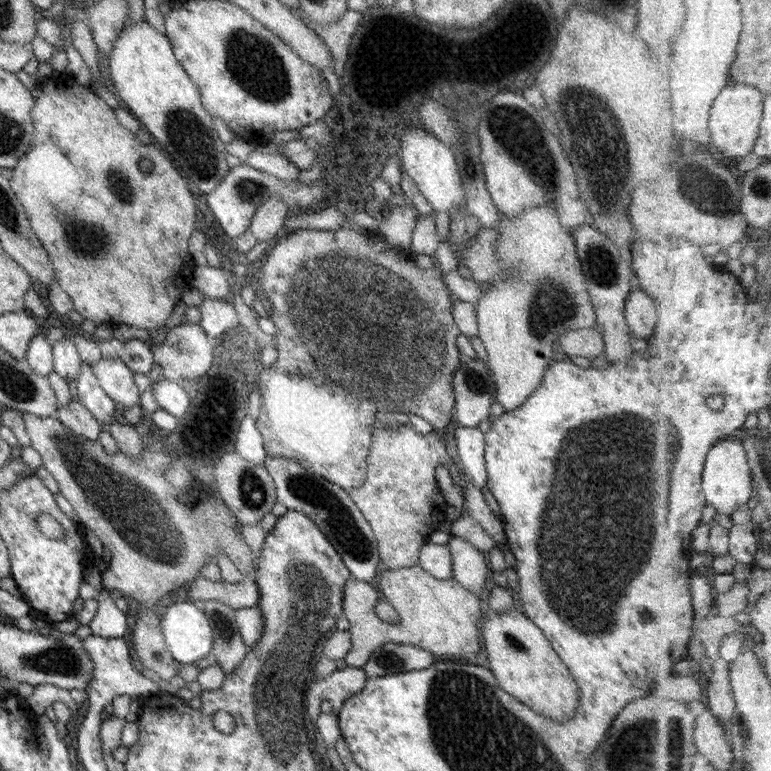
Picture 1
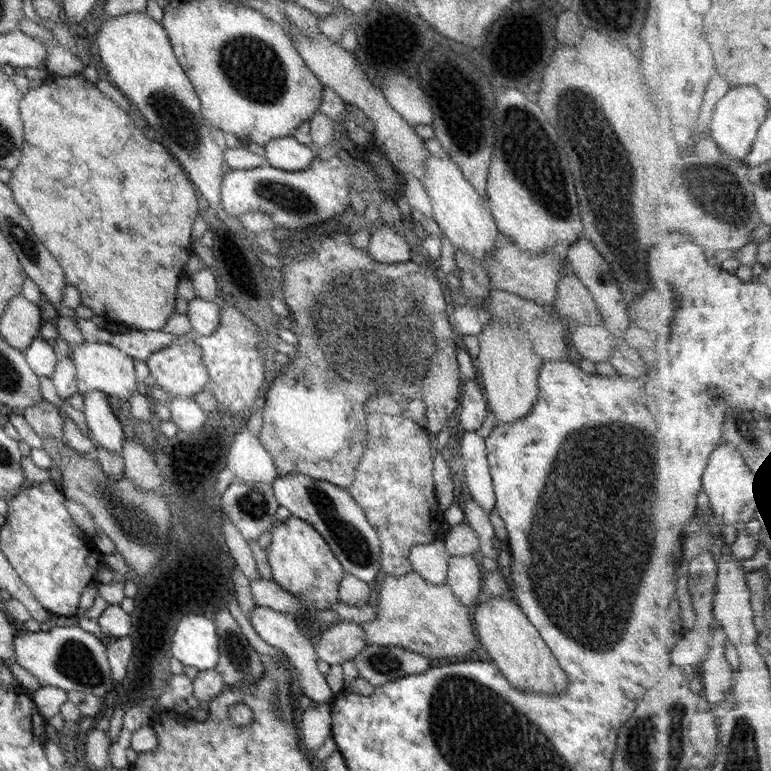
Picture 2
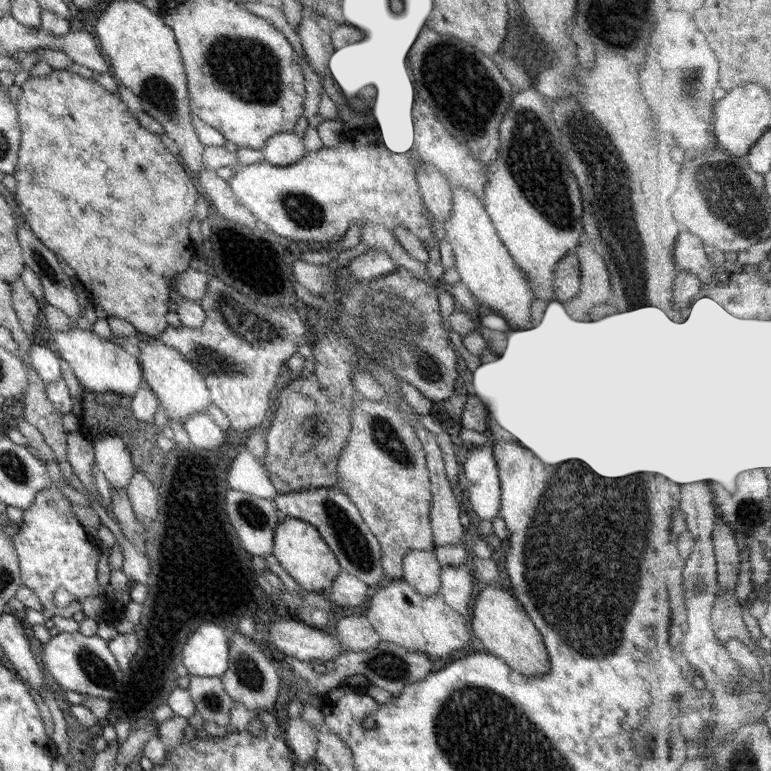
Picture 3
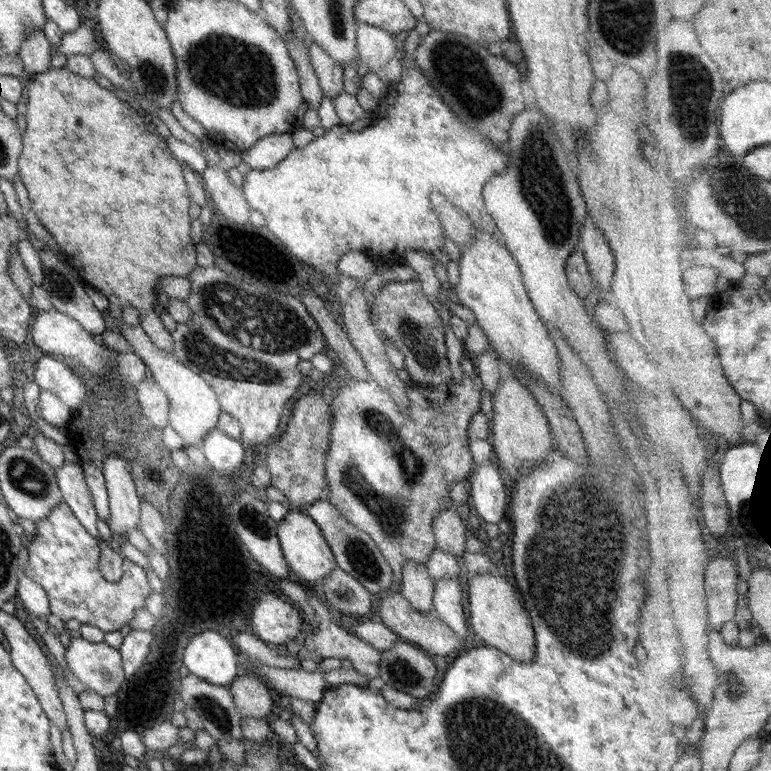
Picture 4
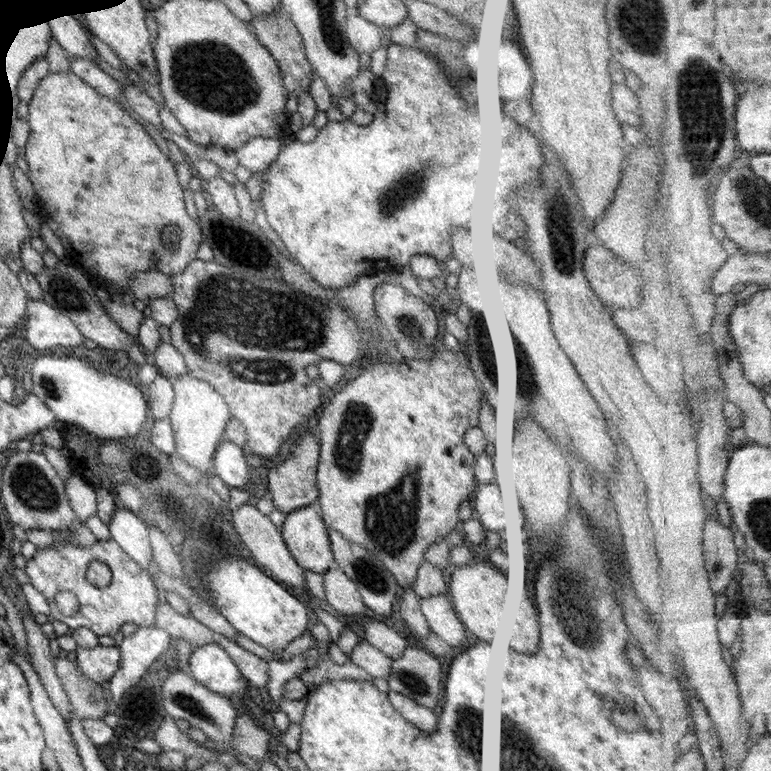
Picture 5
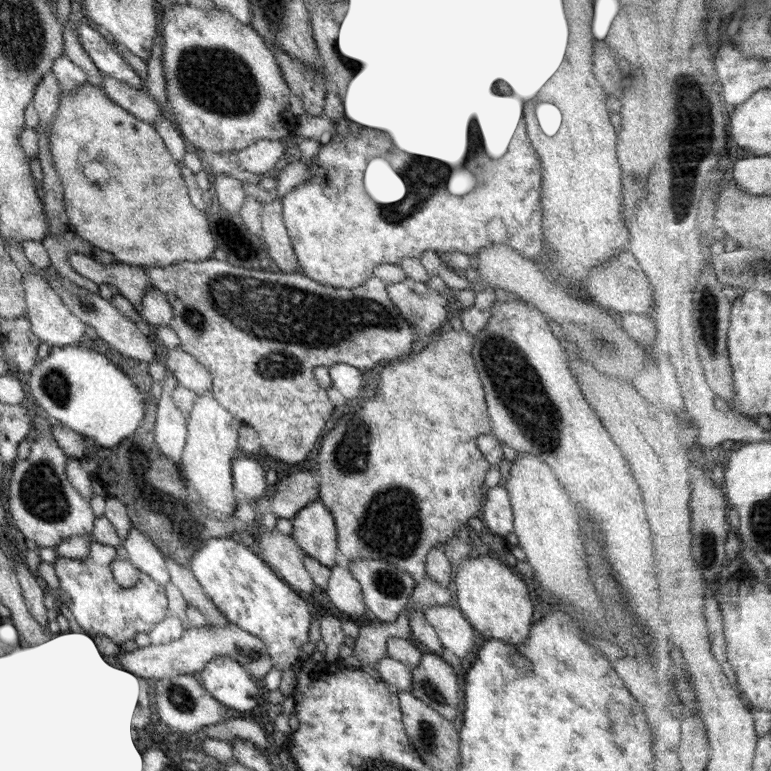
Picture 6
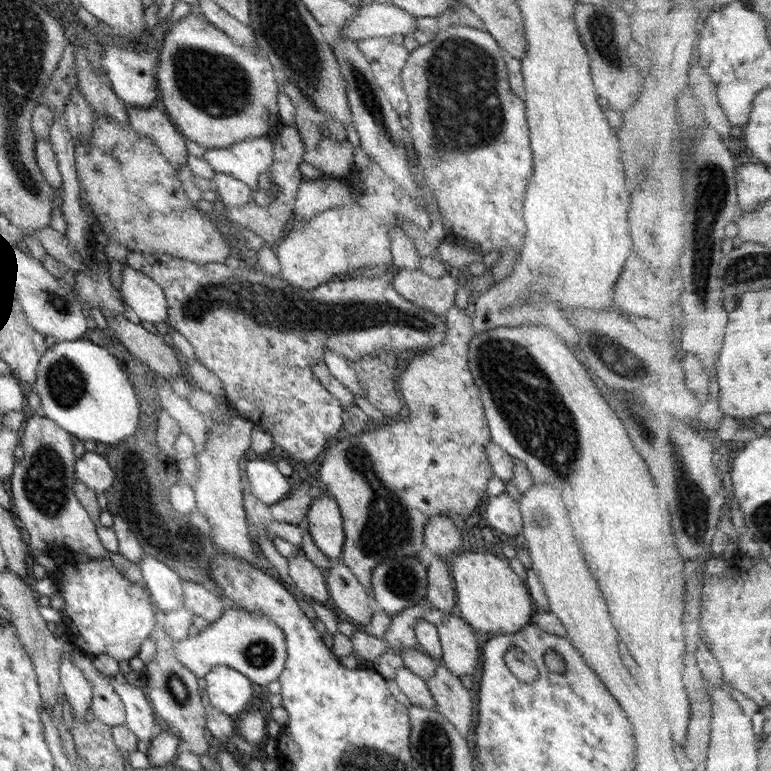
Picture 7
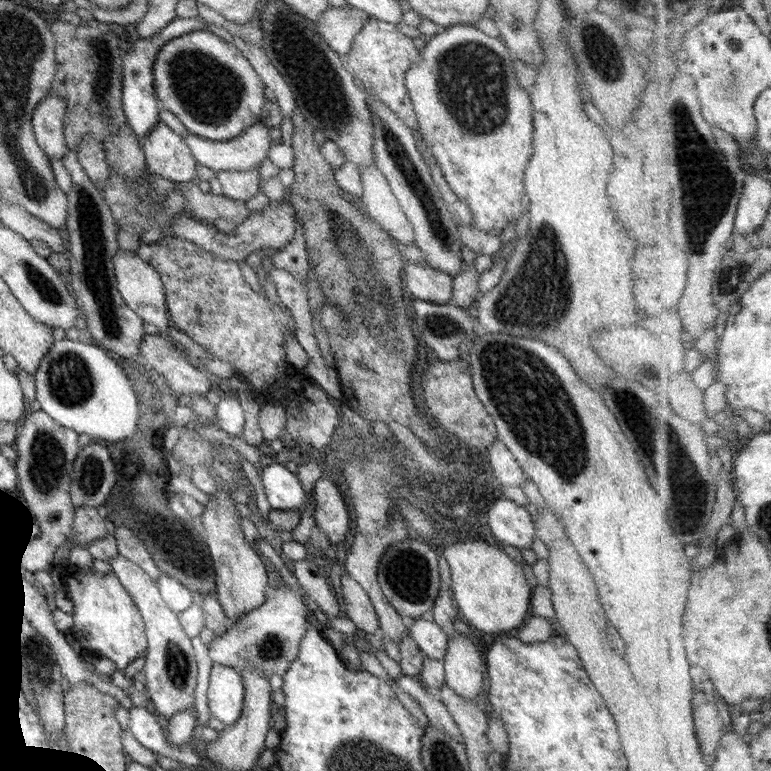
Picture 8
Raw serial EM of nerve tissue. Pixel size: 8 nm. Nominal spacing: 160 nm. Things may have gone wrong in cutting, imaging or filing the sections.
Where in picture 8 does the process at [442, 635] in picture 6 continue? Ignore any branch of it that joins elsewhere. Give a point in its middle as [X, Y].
[463, 670]

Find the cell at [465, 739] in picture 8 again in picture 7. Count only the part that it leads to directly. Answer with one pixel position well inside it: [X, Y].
[450, 698]

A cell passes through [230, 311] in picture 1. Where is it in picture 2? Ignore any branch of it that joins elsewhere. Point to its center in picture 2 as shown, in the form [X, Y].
[205, 316]

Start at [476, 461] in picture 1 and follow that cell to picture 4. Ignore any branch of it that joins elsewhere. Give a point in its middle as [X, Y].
[488, 498]

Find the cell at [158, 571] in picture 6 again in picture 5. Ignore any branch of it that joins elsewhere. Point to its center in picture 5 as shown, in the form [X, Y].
[130, 533]

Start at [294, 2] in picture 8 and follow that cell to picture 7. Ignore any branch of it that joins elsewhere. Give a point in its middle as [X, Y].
[327, 10]

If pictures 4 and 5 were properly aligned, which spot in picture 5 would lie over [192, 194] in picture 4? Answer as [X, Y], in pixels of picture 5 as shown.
[185, 194]

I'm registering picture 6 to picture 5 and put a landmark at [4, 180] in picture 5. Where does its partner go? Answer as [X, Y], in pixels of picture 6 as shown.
[11, 180]

